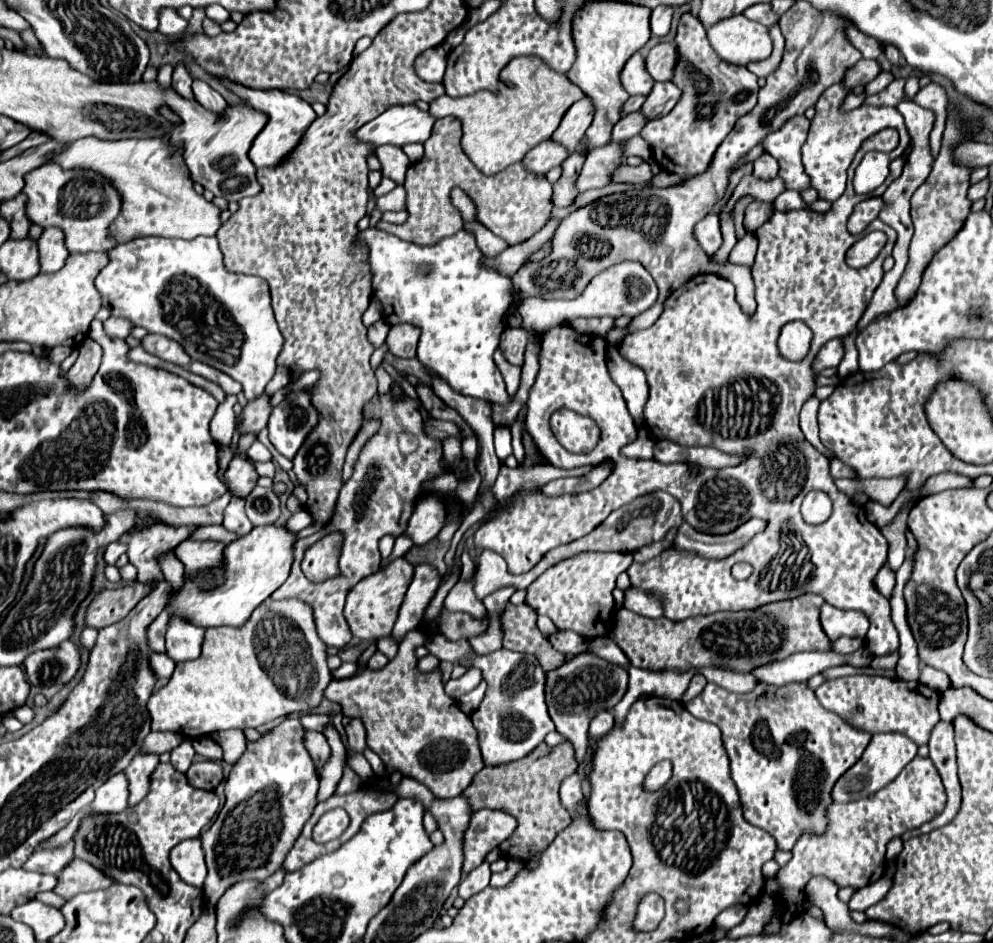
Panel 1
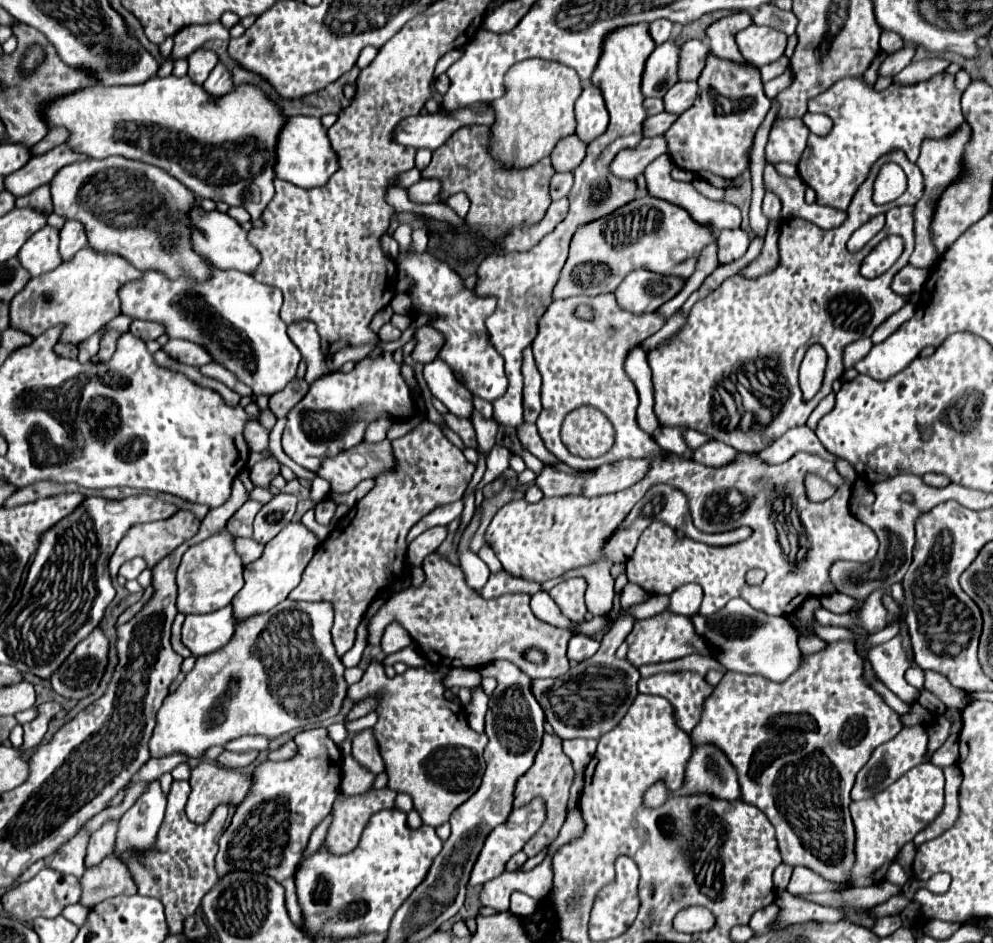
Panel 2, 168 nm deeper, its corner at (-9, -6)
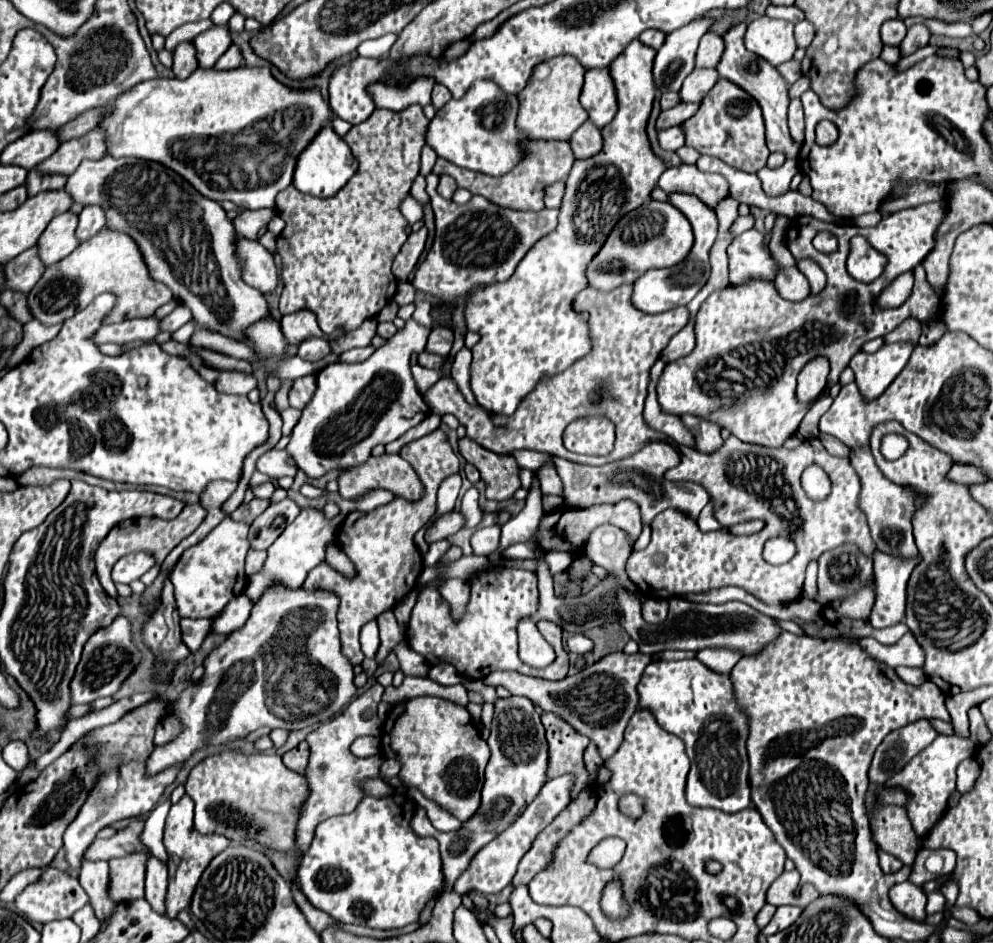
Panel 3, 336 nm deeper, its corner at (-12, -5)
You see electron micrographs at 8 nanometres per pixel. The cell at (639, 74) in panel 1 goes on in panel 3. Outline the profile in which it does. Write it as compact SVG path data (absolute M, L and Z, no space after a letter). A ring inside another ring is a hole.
M698 18L666 36L654 60L654 80L660 92L680 90L684 78L694 70L700 36L712 28L712 18Z

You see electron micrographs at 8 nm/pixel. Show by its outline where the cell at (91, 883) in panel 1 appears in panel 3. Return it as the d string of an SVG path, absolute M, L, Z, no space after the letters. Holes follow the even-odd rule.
M132 852L124 858L110 860L110 898L114 902L130 902L144 896L146 852Z

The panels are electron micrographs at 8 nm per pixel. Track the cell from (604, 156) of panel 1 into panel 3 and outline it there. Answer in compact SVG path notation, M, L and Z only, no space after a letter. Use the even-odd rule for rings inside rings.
M676 126L676 128L668 128L668 130L662 130L658 134L660 138L660 146L664 150L678 150L684 146L684 132L682 132L682 126Z

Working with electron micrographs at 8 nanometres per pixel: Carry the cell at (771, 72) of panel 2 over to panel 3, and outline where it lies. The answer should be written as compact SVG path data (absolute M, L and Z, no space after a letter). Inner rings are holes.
M790 60L790 62L780 64L780 66L778 66L778 72L786 78L788 84L794 84L794 82L802 76L802 72L800 72L800 62L798 62L798 60Z

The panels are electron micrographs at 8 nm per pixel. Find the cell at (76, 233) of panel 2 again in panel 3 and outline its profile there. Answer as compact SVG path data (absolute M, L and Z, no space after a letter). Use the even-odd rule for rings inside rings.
M86 206L80 212L80 224L78 224L76 236L84 242L84 240L92 238L96 232L100 232L104 226L106 226L104 210L100 210L100 206Z

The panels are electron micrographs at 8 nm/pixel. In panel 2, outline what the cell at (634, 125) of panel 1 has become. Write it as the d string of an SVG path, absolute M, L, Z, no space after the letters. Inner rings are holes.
M659 113L659 115L653 115L653 117L647 117L645 123L643 123L643 137L657 137L657 135L663 135L675 121L677 117L675 115L669 115L669 113Z

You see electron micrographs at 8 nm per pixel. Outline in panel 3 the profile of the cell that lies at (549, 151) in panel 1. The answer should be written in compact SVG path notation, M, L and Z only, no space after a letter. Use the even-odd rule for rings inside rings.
M584 122L570 138L574 158L590 158L602 150L602 134L592 122Z

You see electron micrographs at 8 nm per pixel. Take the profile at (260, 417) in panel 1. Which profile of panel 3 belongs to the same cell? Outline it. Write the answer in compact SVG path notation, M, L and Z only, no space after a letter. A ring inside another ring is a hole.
M316 376L298 378L290 390L290 406L302 410L316 392Z

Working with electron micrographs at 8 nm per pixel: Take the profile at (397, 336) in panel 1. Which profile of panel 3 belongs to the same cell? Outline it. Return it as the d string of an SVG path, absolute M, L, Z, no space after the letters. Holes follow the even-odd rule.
M434 326L432 332L430 332L426 350L432 352L432 354L438 354L438 356L446 356L450 352L450 348L452 348L452 342L454 342L454 334L452 334L450 328Z

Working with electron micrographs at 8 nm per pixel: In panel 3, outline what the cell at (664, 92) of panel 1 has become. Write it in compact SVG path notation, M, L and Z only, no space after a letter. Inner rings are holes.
M696 68L686 80L680 90L680 96L684 102L702 102L704 94L712 90L712 86L718 82L718 70L716 68Z

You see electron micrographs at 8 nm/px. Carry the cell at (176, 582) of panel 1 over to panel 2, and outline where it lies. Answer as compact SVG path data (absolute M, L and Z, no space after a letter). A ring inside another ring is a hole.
M231 605L221 611L213 611L213 615L185 615L181 627L181 641L195 655L209 655L221 649L235 631L235 619L231 613Z

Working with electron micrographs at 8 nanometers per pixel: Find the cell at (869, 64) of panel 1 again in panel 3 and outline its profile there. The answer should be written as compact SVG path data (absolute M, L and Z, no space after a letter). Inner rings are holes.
M914 24L914 26L910 26L906 38L904 38L902 44L900 44L902 56L908 56L908 54L916 52L918 48L926 46L928 40L930 40L930 34L932 34L932 32L930 32L924 24Z

